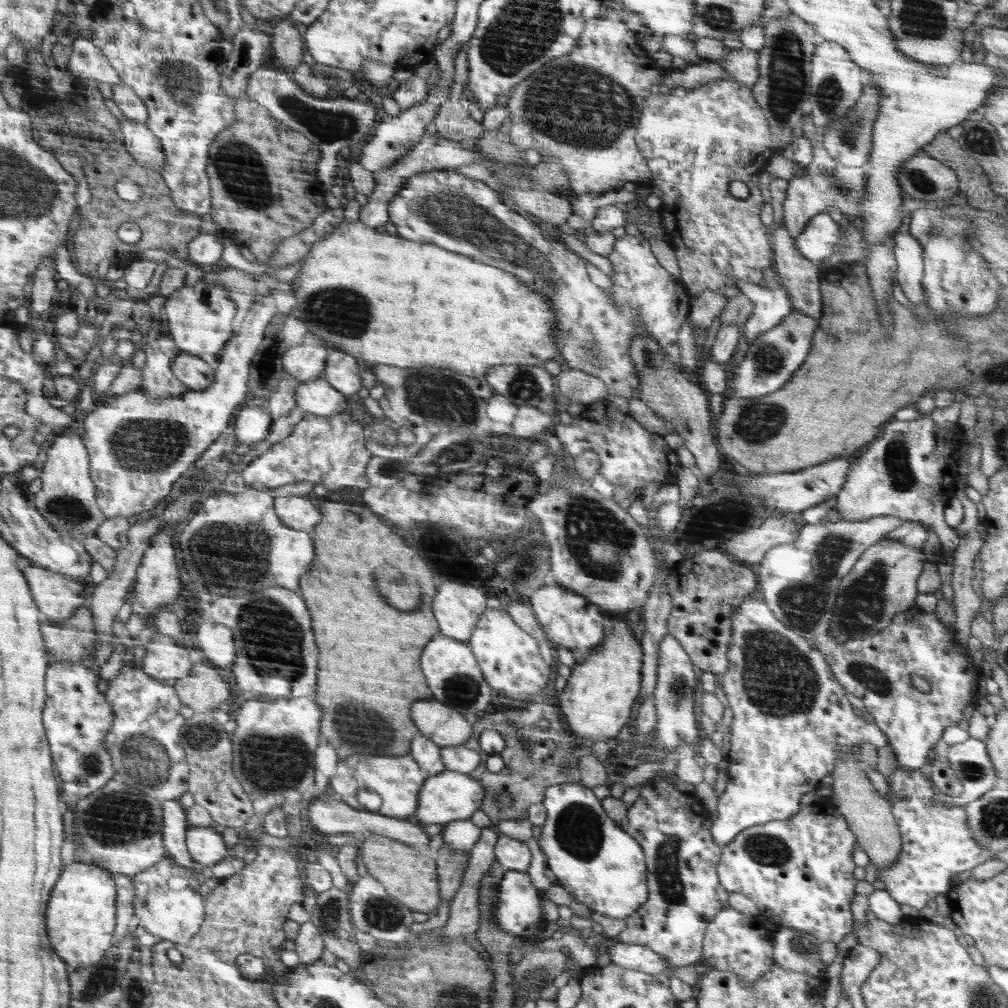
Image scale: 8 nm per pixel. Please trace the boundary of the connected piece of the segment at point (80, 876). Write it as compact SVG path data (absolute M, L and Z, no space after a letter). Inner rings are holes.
M77 861L65 867L54 889L49 904L49 934L53 948L72 971L92 968L113 949L118 926L118 884L113 874L94 862Z

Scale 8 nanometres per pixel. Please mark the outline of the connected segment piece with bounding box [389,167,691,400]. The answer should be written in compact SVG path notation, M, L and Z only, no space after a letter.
M434 169L414 175L406 180L397 196L389 202L389 220L396 227L400 238L410 239L412 242L430 244L442 247L444 250L454 251L455 254L465 255L467 258L478 258L477 262L488 266L498 267L500 270L510 271L517 275L532 289L550 297L550 305L557 314L558 330L554 330L554 338L558 350L561 351L561 363L566 368L586 371L602 380L608 387L609 398L622 396L640 396L640 382L634 360L630 358L630 343L634 335L636 319L648 327L648 333L658 339L664 355L681 366L680 348L678 346L678 331L682 321L686 319L690 308L690 297L685 283L678 276L668 274L653 256L648 240L641 235L624 235L620 238L620 274L616 274L614 297L606 298L605 290L600 290L588 280L586 262L578 258L562 240L546 240L540 234L540 228L530 220L530 216L520 216L520 212L510 210L500 194L486 186L484 181L466 177L456 169Z

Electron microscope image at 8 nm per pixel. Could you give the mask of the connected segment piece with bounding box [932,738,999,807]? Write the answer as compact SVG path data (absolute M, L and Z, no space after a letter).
M968 738L965 742L950 746L947 755L954 774L961 779L962 794L948 796L935 789L936 796L932 801L936 801L936 805L964 807L986 794L999 779L988 757L986 745L976 738Z

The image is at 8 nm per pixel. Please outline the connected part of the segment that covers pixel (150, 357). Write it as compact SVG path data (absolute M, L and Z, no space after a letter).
M167 330L154 341L146 342L143 348L147 360L142 368L143 392L150 398L180 398L191 391L174 373L173 364L182 353L182 347Z

